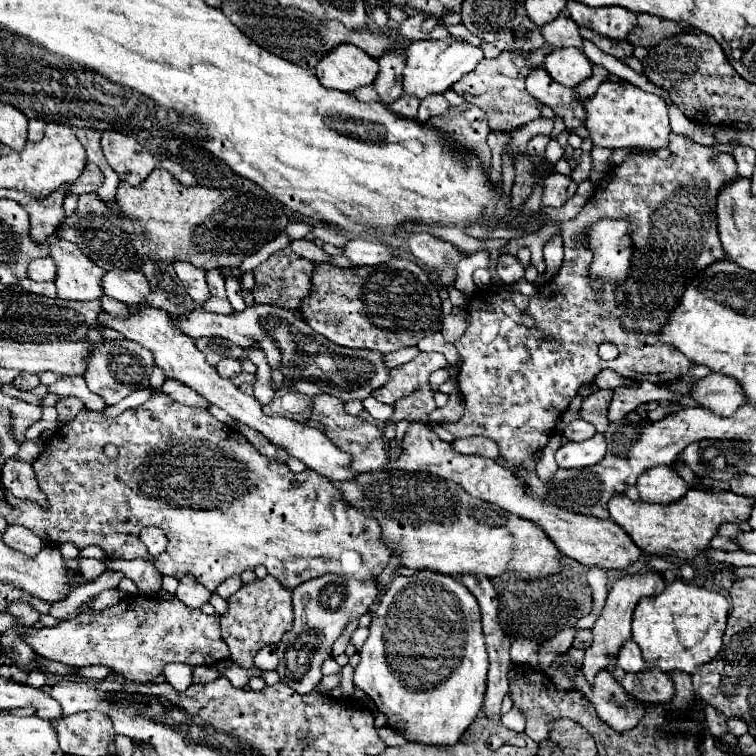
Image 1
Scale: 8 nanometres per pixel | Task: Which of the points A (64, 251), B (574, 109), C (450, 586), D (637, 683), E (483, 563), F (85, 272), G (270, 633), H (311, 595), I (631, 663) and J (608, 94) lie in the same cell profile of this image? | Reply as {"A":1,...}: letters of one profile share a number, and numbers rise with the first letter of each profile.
{"A":1,"B":2,"C":3,"D":4,"E":5,"F":1,"G":6,"H":7,"I":8,"J":9}

